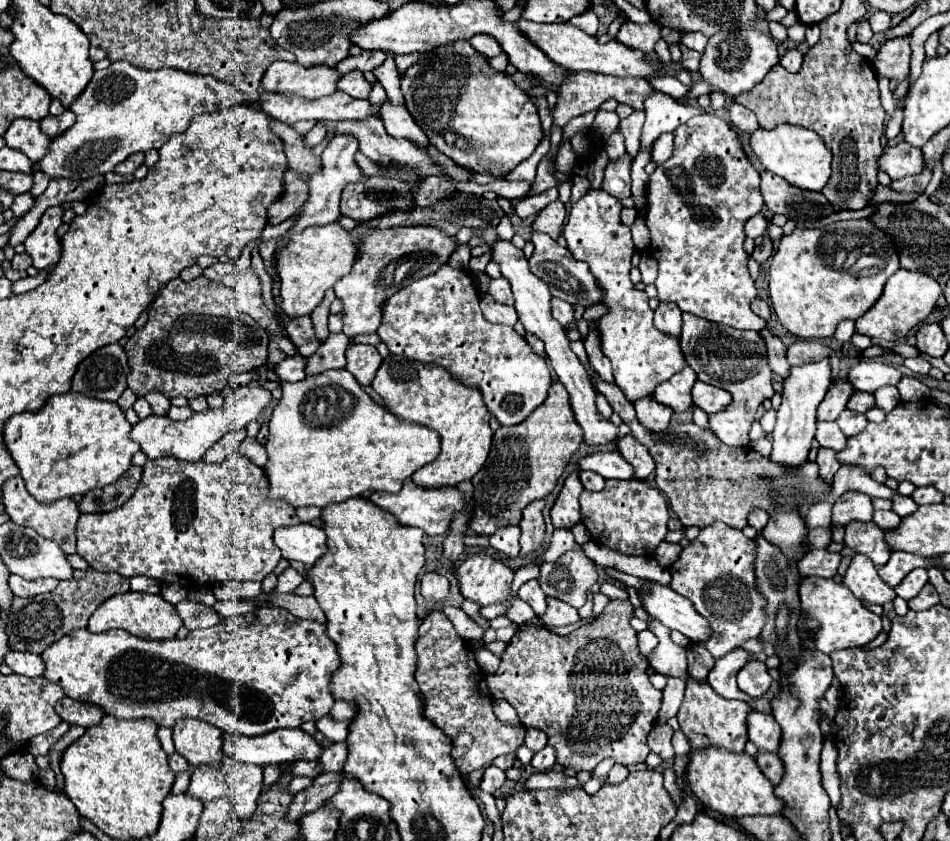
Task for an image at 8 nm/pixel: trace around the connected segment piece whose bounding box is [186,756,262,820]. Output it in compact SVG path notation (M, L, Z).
M226 756L224 770L220 770L220 774L216 774L216 770L194 770L190 776L186 794L192 798L198 798L204 804L218 800L218 798L228 798L232 802L232 806L236 808L238 818L248 820L256 812L256 800L260 796L260 790L262 790L262 766L236 762L236 758Z

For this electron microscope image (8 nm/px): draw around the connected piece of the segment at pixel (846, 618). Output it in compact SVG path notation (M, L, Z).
M808 576L800 582L800 602L802 602L802 618L804 620L816 620L818 628L810 632L810 640L818 652L832 654L834 650L842 648L858 648L868 644L878 636L882 630L880 616L866 610L858 598L848 592L842 584L820 578L820 576Z

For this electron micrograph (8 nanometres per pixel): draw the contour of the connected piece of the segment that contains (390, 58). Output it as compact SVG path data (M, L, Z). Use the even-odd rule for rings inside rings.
M386 52L386 60L384 60L384 63L372 72L384 87L386 94L388 94L388 100L392 104L396 104L396 106L402 106L404 104L404 97L400 90L400 78L398 78L394 54Z

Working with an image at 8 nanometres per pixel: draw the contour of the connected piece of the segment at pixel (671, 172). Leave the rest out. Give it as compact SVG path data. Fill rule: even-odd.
M714 112L698 114L674 130L674 154L654 170L648 184L646 226L650 230L650 254L658 260L658 300L676 302L682 312L692 312L704 320L726 324L732 328L762 330L766 320L750 310L752 300L758 296L754 280L748 272L748 254L744 252L744 222L758 214L764 206L760 192L760 174L752 168L742 152L736 130L730 122Z

